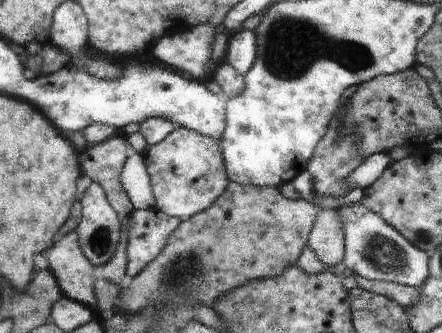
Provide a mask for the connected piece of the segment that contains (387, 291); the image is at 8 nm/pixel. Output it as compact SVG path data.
M355 276L358 288L375 295L393 300L403 309L413 307L420 300L420 292L415 288L402 286L386 281L371 281L359 276Z

